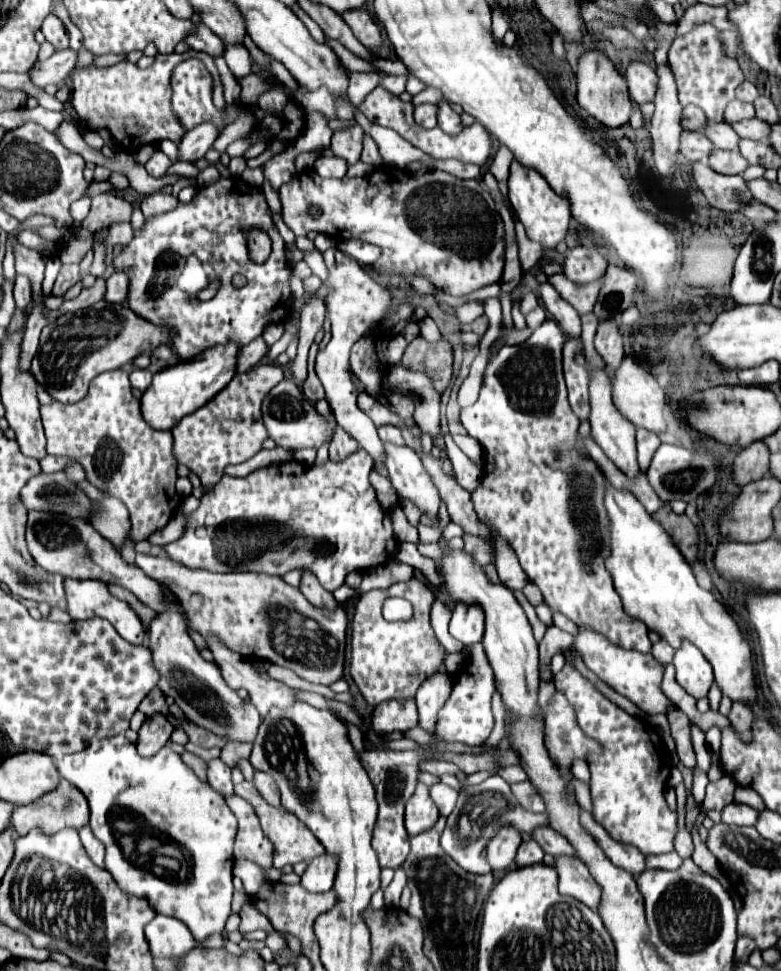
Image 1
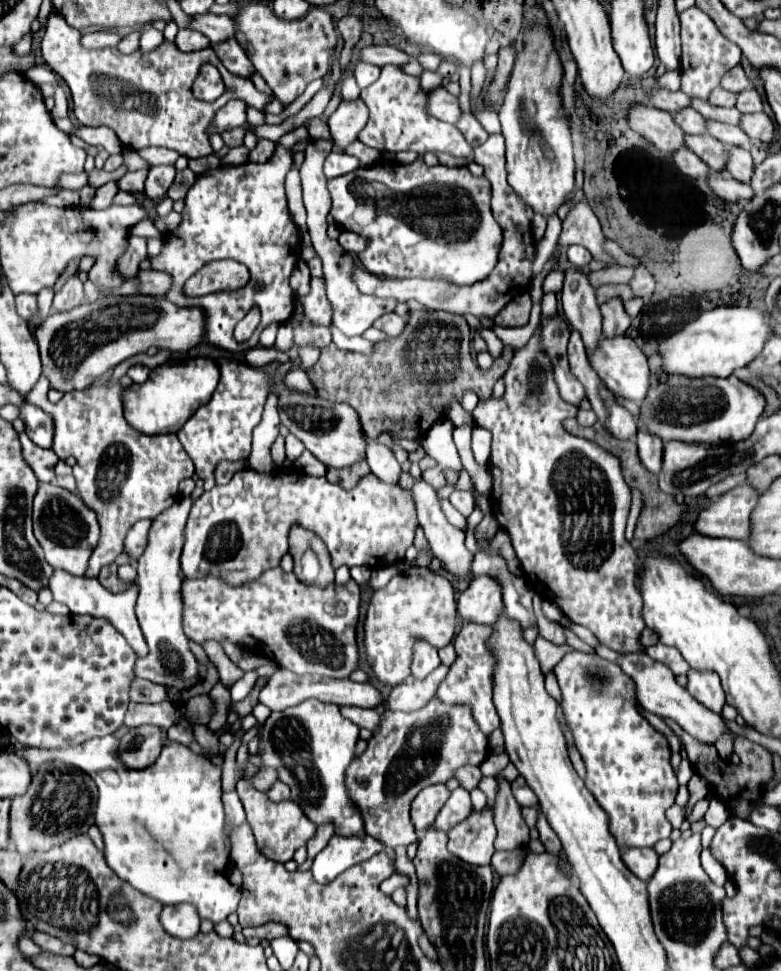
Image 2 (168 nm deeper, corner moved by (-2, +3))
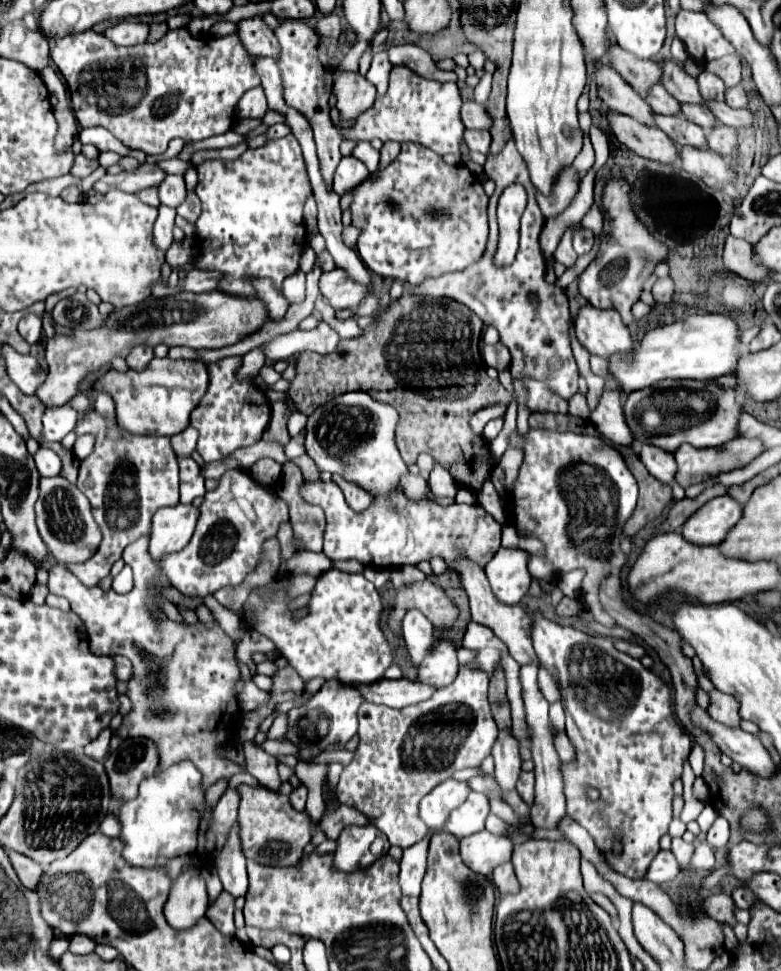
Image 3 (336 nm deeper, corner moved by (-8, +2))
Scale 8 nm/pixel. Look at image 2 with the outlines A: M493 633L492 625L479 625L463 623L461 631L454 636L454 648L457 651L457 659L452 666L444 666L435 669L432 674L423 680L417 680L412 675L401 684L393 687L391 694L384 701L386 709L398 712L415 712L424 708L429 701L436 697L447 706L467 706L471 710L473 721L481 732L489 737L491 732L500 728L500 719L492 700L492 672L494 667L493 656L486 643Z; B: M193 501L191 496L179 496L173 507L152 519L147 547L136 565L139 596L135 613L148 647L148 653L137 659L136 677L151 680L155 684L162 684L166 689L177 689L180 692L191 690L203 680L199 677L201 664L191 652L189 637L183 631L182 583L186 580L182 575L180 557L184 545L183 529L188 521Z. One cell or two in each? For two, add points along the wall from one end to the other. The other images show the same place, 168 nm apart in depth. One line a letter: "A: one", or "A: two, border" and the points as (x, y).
A: two, border (449, 668), (444, 678), (436, 687), (436, 696)
B: one

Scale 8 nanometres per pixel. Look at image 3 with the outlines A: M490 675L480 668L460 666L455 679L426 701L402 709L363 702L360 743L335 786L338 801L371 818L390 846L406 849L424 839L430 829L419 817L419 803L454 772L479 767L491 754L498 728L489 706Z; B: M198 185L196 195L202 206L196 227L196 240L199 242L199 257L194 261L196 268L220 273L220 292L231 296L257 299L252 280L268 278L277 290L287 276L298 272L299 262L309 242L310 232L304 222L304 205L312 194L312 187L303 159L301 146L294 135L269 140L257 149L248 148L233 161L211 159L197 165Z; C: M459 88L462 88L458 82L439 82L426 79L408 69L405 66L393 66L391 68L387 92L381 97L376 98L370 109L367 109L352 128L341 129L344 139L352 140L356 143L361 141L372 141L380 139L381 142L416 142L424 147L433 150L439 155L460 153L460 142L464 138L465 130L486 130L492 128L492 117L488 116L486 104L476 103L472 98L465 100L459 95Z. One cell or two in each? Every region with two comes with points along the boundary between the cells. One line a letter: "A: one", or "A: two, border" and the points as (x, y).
A: one
B: one
C: two, border (465, 100), (459, 109), (459, 113), (466, 129)

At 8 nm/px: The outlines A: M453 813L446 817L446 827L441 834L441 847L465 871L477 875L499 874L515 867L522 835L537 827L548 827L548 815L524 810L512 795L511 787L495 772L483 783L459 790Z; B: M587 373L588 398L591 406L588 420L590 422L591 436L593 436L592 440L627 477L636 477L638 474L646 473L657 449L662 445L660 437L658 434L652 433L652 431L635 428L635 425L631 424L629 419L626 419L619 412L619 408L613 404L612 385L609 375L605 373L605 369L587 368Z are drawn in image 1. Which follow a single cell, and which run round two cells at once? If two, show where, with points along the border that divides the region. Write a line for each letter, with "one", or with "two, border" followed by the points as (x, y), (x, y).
A: two, border (522, 834), (514, 826), (506, 825), (491, 837), (485, 848), (485, 857), (492, 871)
B: two, border (636, 428), (636, 463), (642, 472)

